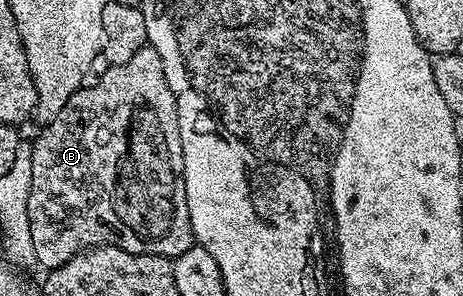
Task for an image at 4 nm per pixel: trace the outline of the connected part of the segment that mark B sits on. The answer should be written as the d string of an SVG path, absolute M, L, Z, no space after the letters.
M144 45L132 60L124 60L124 64L110 65L100 84L92 88L82 88L70 97L68 104L56 112L56 116L41 127L38 138L33 139L32 148L32 188L28 192L28 220L30 221L30 239L34 249L33 261L46 266L47 271L68 264L72 256L90 250L93 246L119 246L133 254L159 254L171 260L180 257L188 248L196 243L192 230L192 220L188 212L188 196L186 182L182 178L184 172L184 156L182 141L178 127L178 105L174 99L172 88L168 88L168 80L164 76L164 60L160 60L160 52L152 45Z

